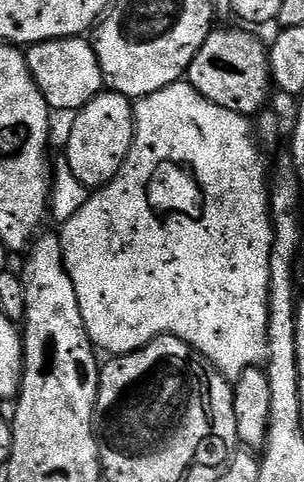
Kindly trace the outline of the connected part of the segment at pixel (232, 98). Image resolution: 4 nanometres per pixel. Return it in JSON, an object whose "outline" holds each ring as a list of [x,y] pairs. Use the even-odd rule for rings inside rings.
{"outline":[[[214,29],[199,48],[195,60],[187,71],[187,81],[196,88],[211,104],[219,104],[219,108],[227,108],[236,114],[256,116],[266,109],[271,91],[271,79],[269,76],[269,52],[266,43],[261,43],[253,34],[245,30],[220,30]]]}

